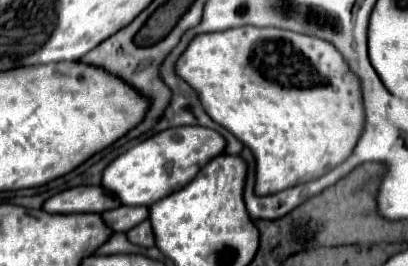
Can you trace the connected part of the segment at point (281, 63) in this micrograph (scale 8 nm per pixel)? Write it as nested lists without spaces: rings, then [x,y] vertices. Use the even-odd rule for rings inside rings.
[[[234,27],[218,33],[196,35],[178,57],[174,71],[196,93],[212,121],[242,141],[256,159],[256,195],[270,195],[292,185],[308,183],[340,165],[356,145],[364,111],[360,107],[360,83],[332,43],[274,27]]]

